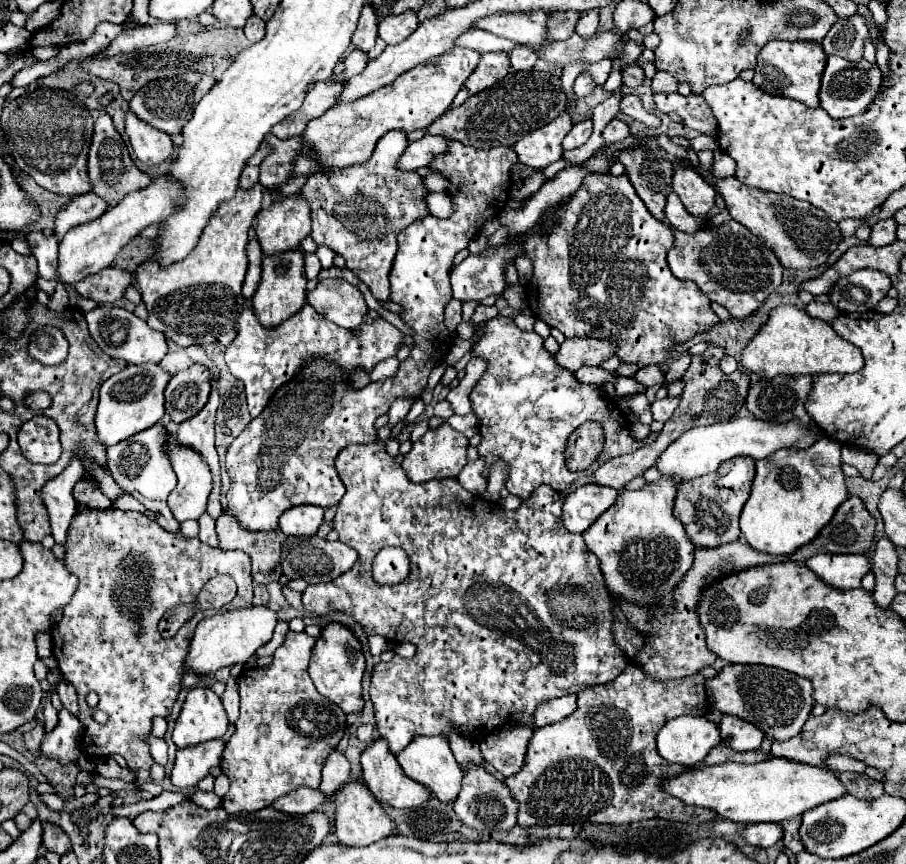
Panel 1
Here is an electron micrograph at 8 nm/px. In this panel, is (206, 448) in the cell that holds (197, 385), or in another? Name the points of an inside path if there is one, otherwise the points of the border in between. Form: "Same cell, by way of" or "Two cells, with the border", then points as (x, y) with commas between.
Two cells, with the border (175, 426), (195, 416), (206, 405), (211, 392), (211, 379), (213, 377)

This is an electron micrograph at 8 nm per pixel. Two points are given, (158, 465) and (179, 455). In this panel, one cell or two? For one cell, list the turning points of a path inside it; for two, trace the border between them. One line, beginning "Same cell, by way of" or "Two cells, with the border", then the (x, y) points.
Two cells, with the border (169, 431), (167, 433), (167, 440), (163, 445), (163, 451), (166, 453), (167, 459), (170, 459), (172, 468), (177, 476), (177, 486), (173, 489)

